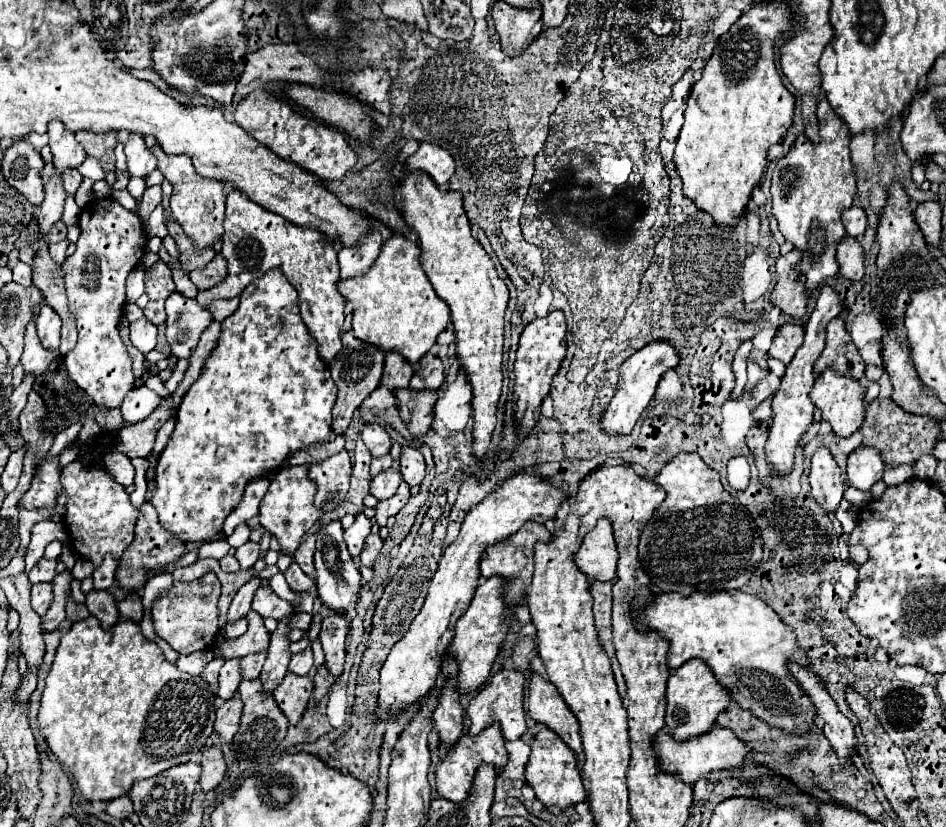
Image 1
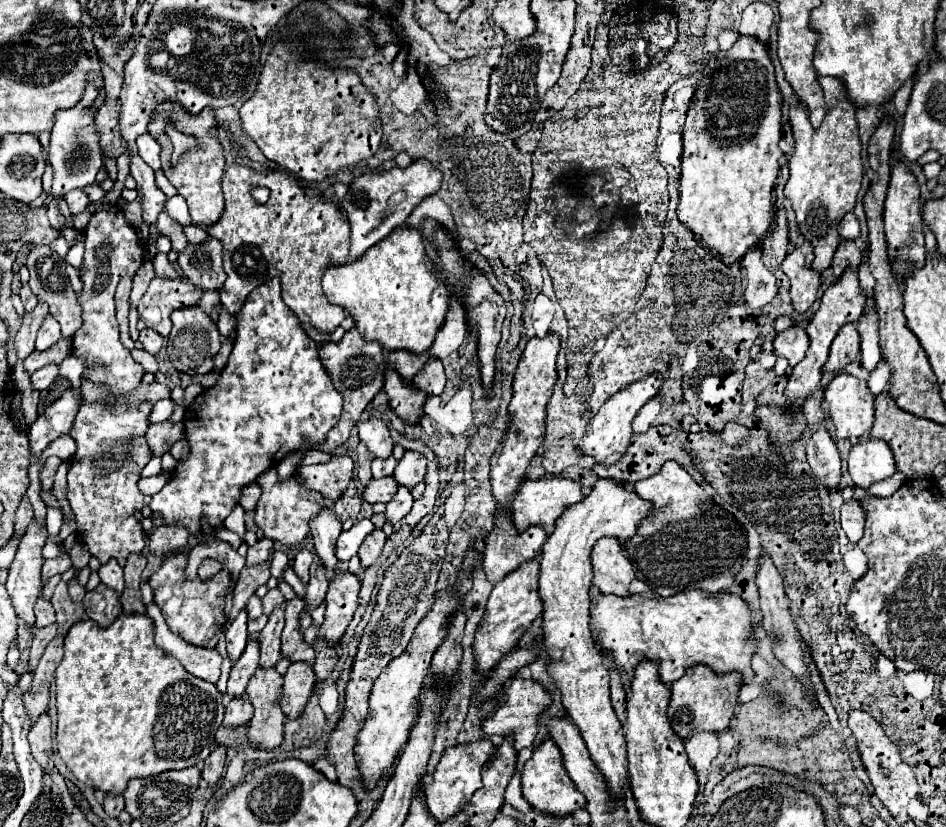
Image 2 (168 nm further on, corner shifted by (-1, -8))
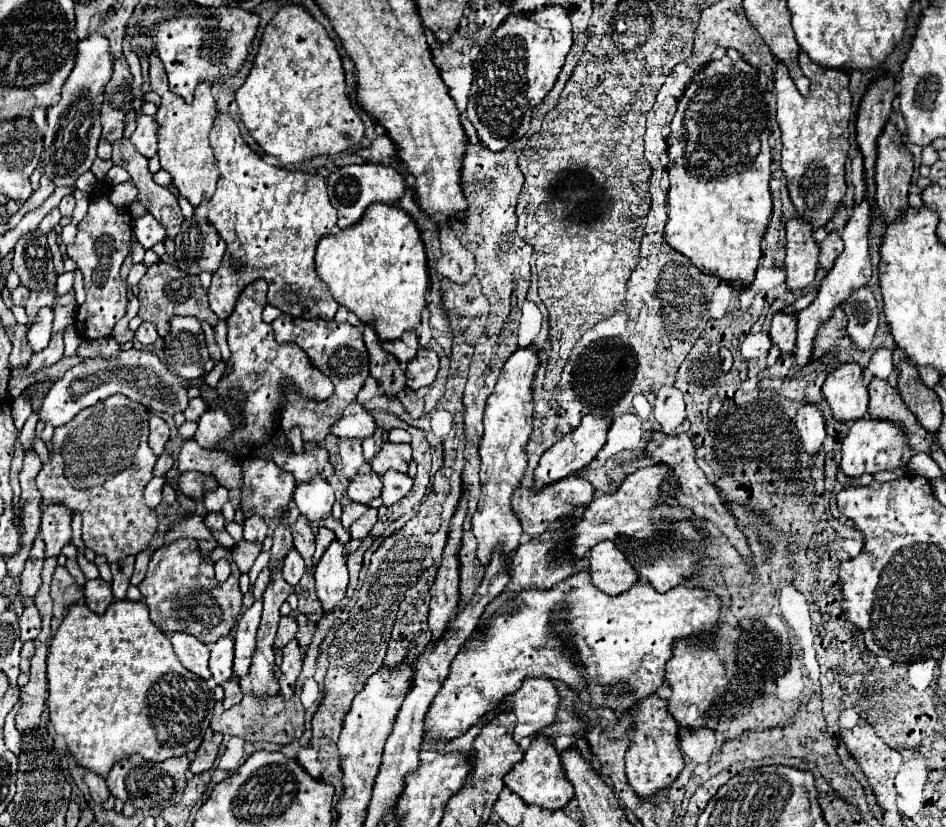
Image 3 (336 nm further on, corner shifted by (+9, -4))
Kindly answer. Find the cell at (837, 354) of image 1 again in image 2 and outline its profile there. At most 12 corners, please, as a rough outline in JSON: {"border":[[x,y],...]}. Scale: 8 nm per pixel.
{"border":[[854,324],[836,334],[824,372],[842,372],[860,354]]}

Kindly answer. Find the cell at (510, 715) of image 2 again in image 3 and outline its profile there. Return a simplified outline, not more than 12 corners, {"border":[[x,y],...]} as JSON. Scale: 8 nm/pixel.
{"border":[[526,678],[512,696],[516,742],[556,722],[558,690]]}

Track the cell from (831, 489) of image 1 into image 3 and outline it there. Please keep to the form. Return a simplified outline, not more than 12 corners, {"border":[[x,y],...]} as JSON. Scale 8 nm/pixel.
{"border":[[804,402],[796,428],[808,454],[826,438],[822,412]]}

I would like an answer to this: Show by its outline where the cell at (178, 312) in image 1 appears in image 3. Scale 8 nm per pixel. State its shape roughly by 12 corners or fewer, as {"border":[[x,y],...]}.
{"border":[[176,316],[164,338],[168,368],[186,380],[208,358],[200,320]]}

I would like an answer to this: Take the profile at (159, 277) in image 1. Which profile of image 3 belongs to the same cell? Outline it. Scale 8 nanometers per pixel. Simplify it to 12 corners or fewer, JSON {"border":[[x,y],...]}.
{"border":[[156,262],[140,280],[138,316],[162,338],[174,316],[218,324],[200,278]]}

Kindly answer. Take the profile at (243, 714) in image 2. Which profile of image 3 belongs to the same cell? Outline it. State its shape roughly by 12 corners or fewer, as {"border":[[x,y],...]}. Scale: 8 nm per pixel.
{"border":[[236,678],[224,686],[224,708],[232,708],[242,700],[242,690]]}

